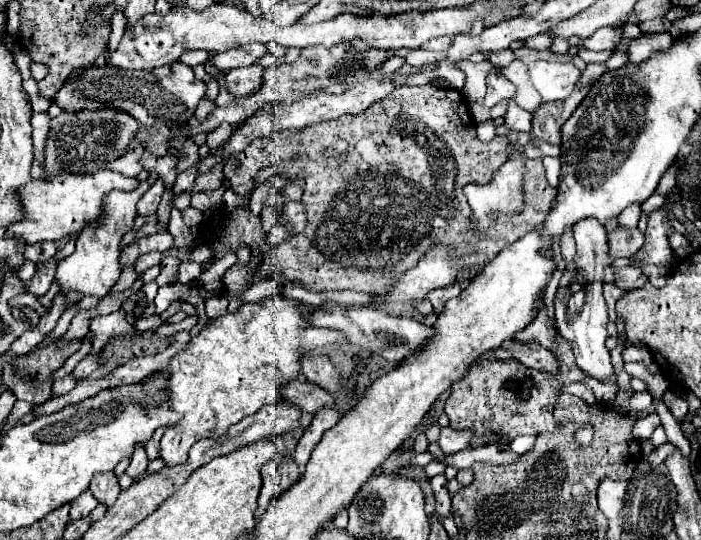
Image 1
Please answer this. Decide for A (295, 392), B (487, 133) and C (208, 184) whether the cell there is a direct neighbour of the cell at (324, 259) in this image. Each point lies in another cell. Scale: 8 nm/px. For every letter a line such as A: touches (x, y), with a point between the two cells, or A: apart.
A: apart
B: touches (481, 140)
C: touches (221, 170)

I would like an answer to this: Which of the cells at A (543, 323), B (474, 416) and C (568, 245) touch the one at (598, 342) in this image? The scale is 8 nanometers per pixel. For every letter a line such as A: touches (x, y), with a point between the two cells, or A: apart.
A: touches (554, 300)
B: touches (574, 356)
C: touches (575, 245)

